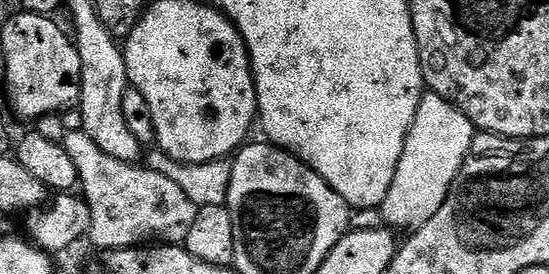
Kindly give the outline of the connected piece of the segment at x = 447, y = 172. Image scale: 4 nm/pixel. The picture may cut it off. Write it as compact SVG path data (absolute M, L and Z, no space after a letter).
M426 91L419 102L419 110L415 110L415 122L405 139L403 154L399 158L399 166L395 170L395 178L391 182L391 190L387 190L387 198L383 198L379 209L384 223L390 229L409 228L416 230L423 227L435 214L439 214L439 206L447 198L459 170L465 165L467 154L471 150L471 142L475 135L473 123L467 119L451 102L439 98L439 94Z

